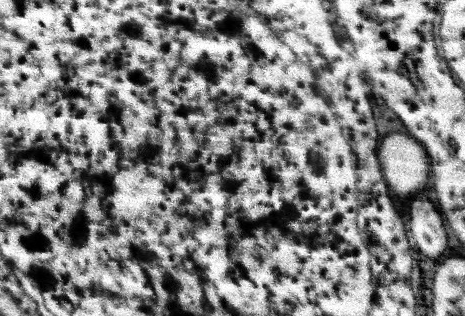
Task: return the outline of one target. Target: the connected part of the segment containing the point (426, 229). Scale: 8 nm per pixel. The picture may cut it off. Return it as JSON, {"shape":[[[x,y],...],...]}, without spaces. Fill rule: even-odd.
{"shape":[[[417,197],[411,205],[409,219],[411,237],[417,243],[417,249],[427,257],[439,257],[447,249],[447,233],[443,219],[435,205],[427,197]]]}

